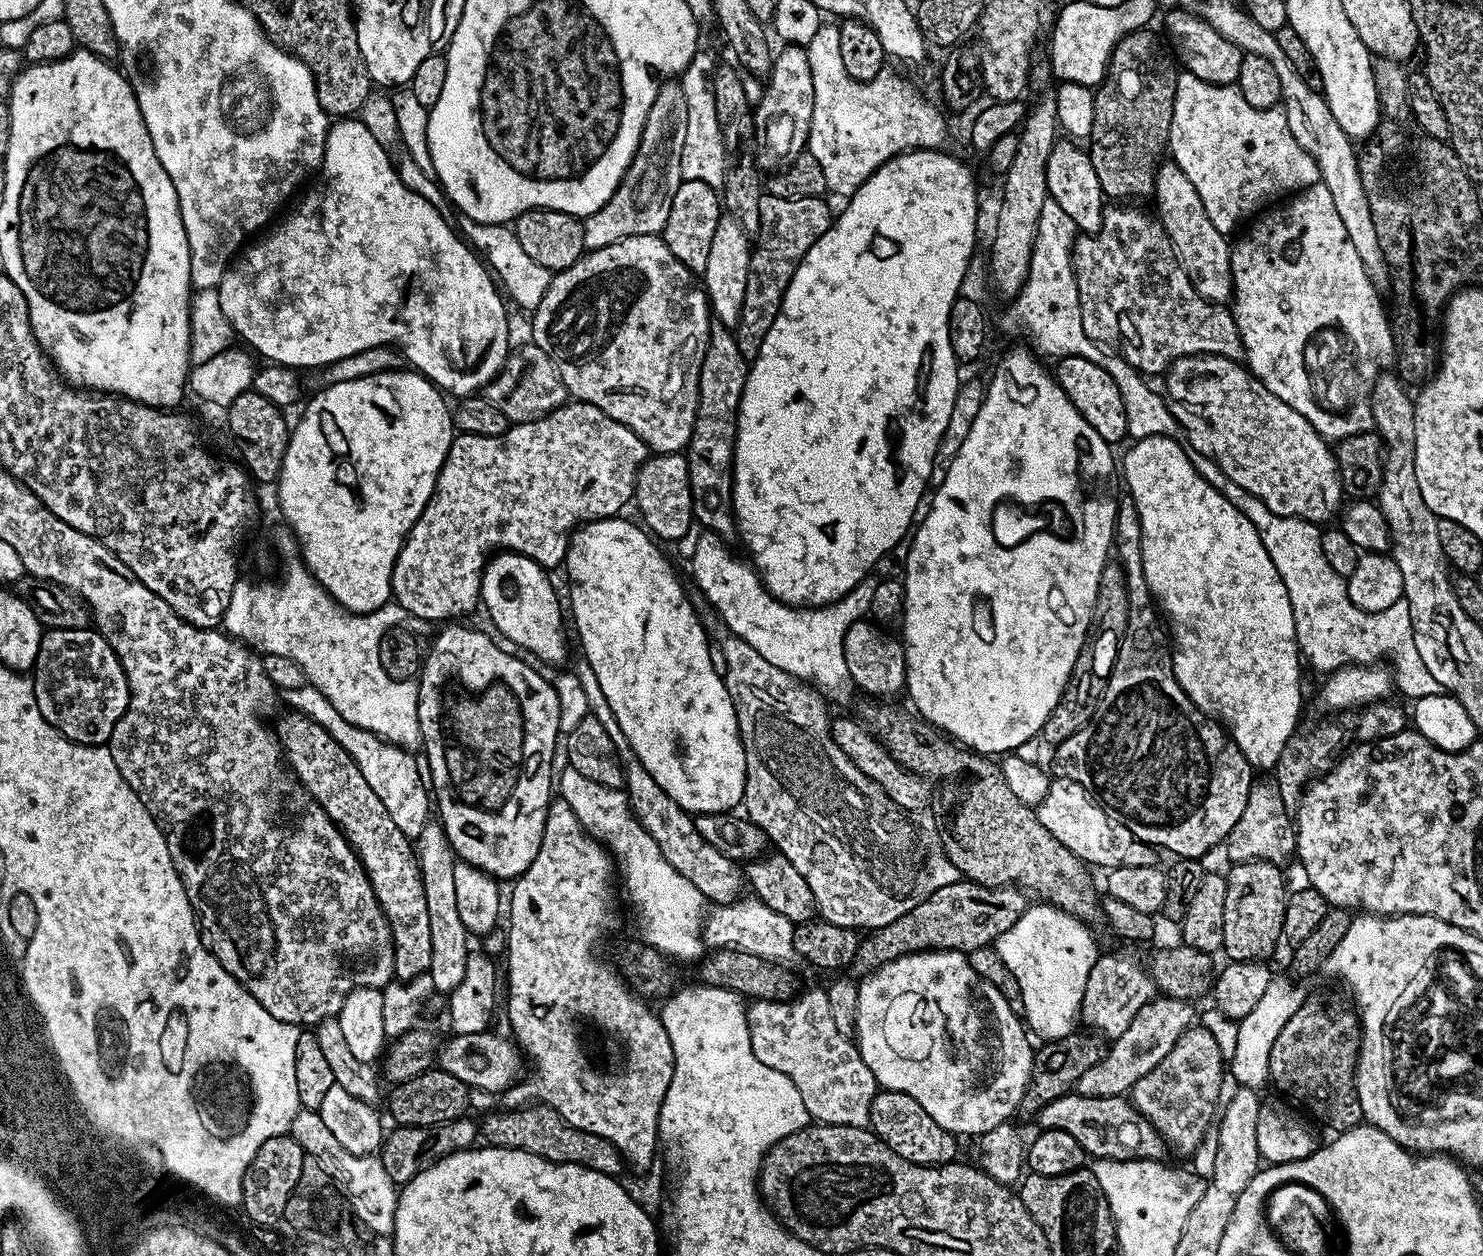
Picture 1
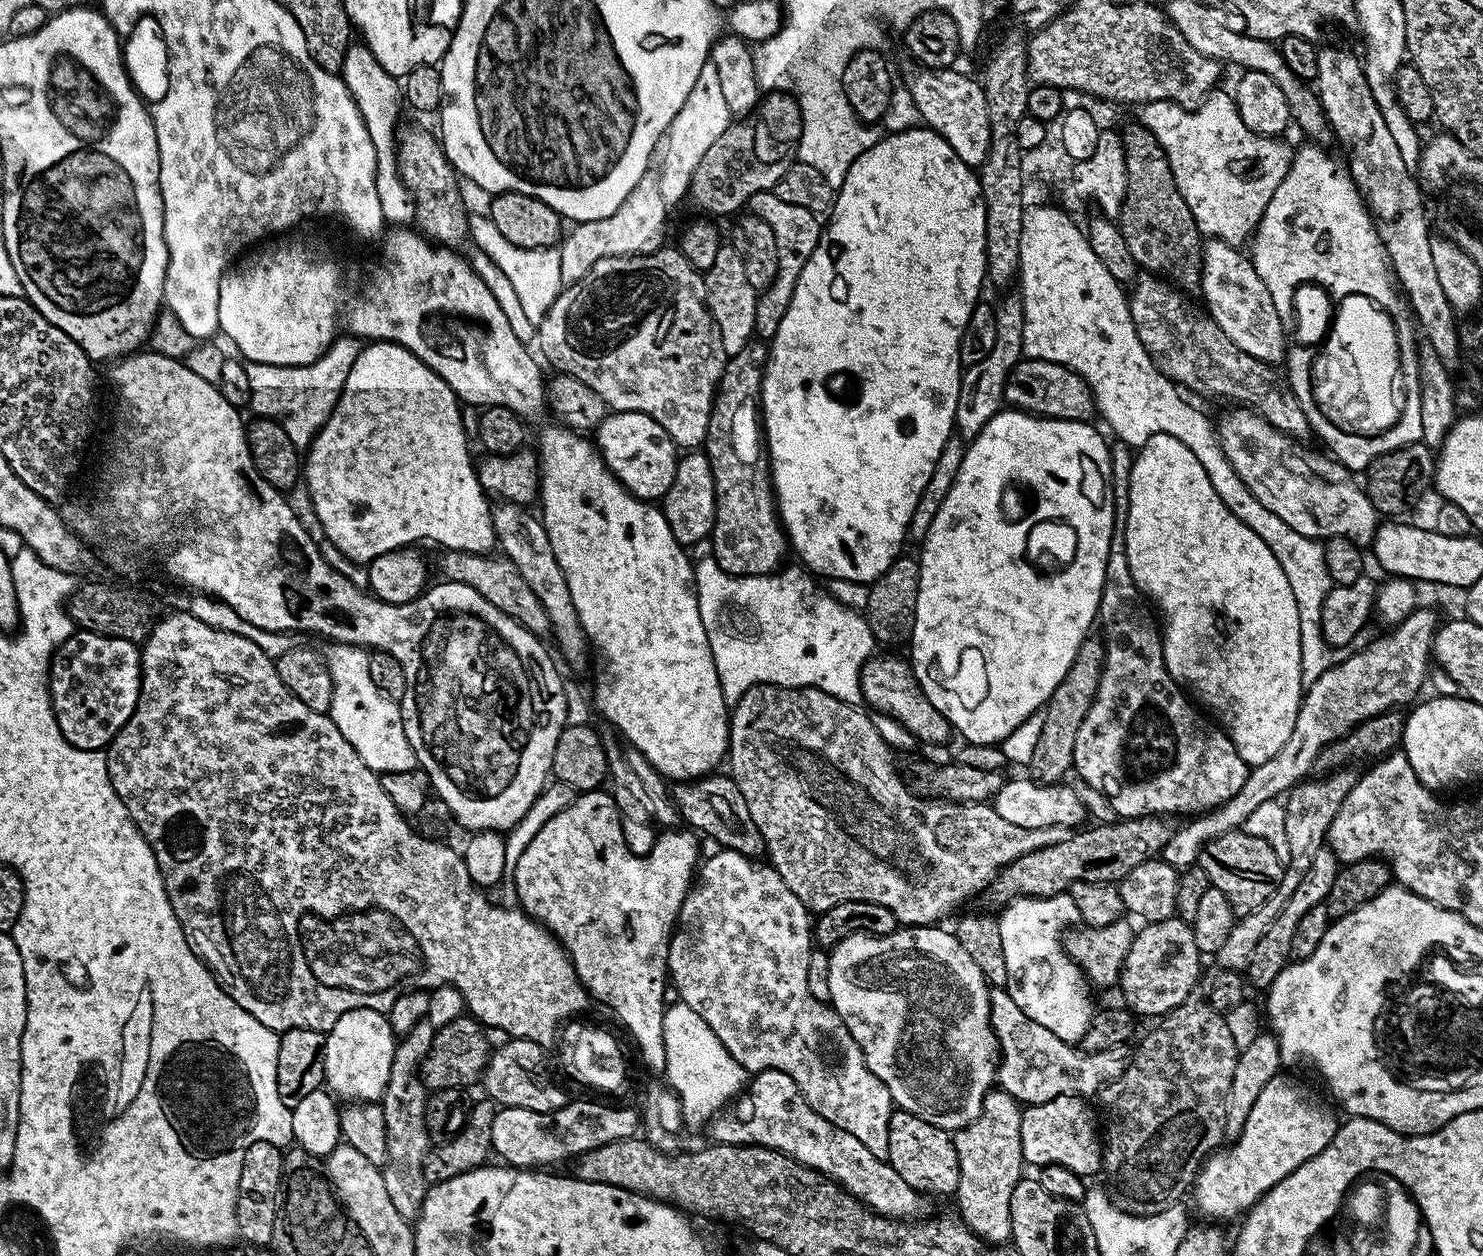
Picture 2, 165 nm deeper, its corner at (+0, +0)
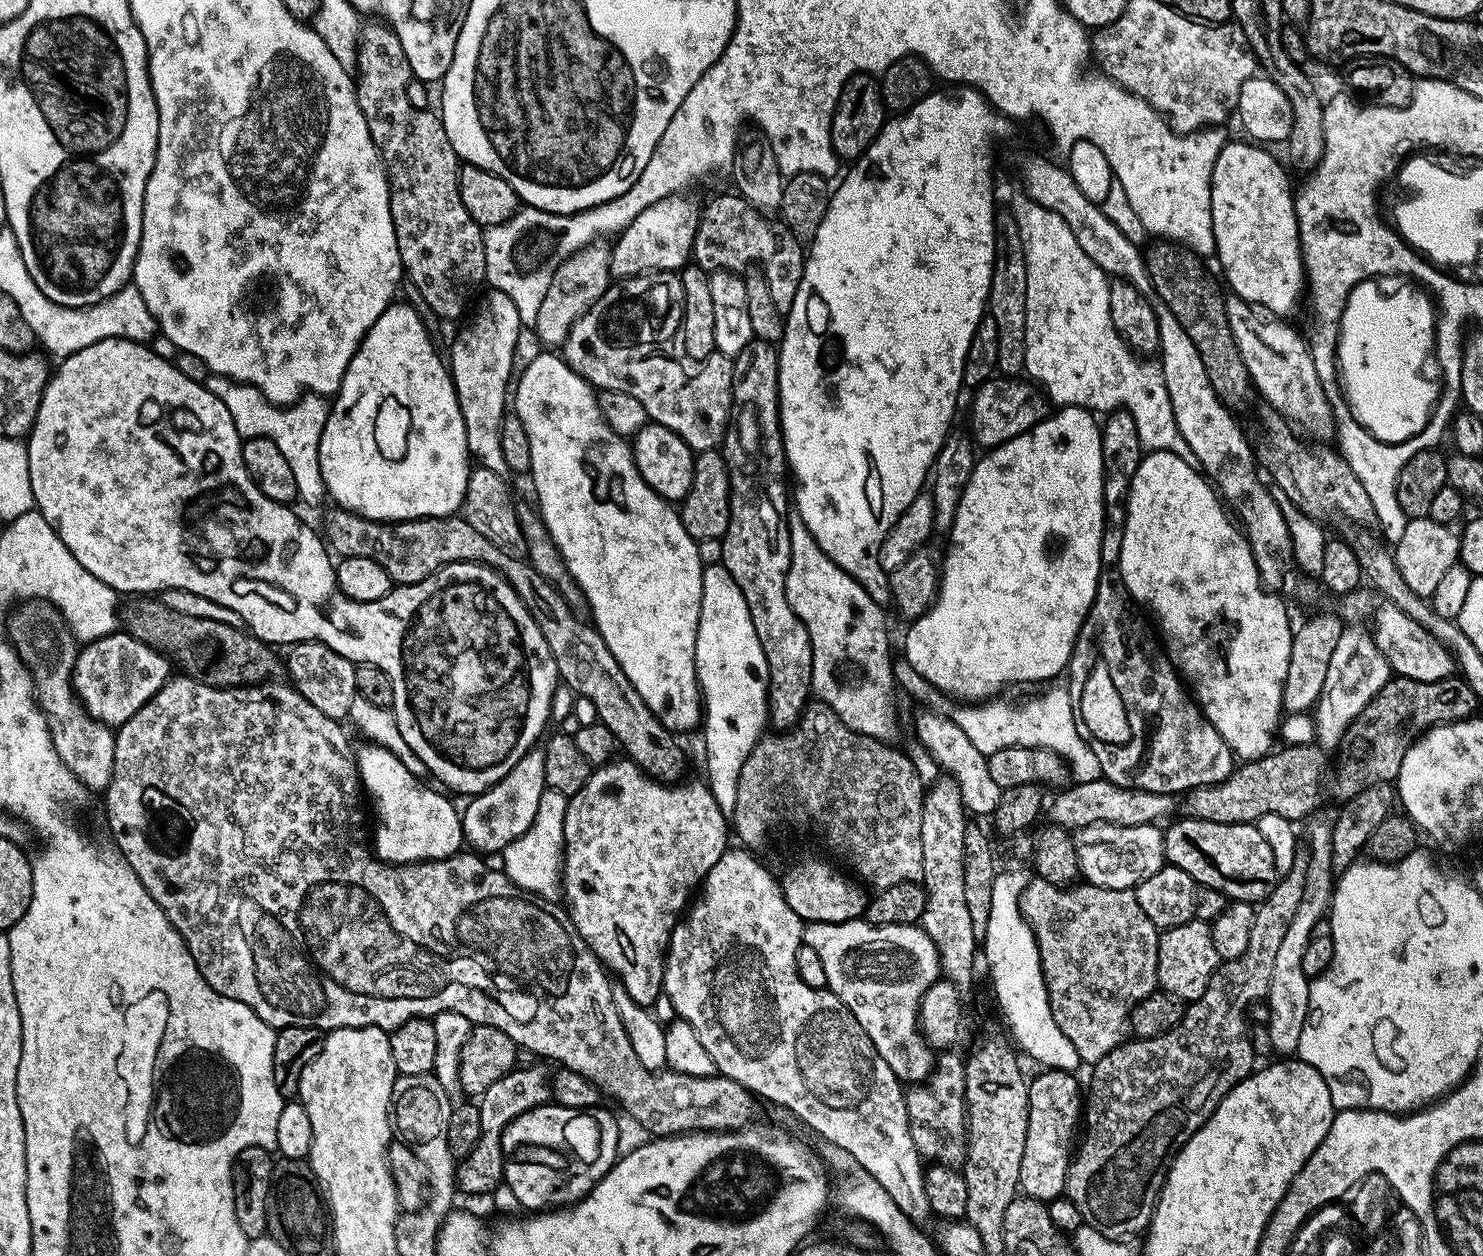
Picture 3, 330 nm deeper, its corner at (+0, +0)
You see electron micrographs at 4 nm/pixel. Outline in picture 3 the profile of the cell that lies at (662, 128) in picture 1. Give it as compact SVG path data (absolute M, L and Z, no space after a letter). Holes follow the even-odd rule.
M593 242L582 250L578 250L570 258L566 258L554 270L554 278L550 278L550 290L543 296L539 307L534 331L544 346L562 346L578 318L598 302L598 298L608 289L610 283L610 258L612 249L604 242Z

